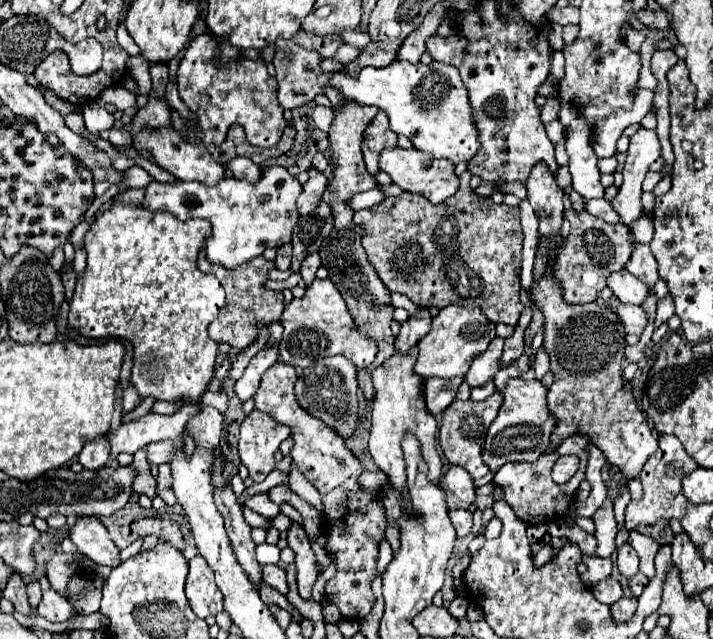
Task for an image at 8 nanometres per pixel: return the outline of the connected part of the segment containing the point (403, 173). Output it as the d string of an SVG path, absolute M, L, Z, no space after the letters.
M384 149L380 155L380 169L386 171L396 185L400 185L406 191L412 193L420 193L424 197L428 197L432 203L442 203L448 197L452 197L460 185L460 179L454 173L454 163L448 159L434 159L418 149Z

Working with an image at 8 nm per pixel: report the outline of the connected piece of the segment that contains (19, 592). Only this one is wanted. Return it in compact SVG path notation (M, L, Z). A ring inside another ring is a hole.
M12 573L12 577L8 579L8 585L4 589L4 597L8 601L12 601L12 605L16 607L16 611L20 611L20 613L34 613L34 609L28 603L26 585L24 585L20 573Z

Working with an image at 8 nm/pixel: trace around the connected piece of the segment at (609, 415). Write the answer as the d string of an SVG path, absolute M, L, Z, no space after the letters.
M556 245L548 251L548 261L542 277L532 281L532 303L544 315L544 343L550 357L550 371L554 383L548 391L548 409L556 417L556 429L552 431L550 445L560 445L562 439L572 433L590 433L592 443L602 449L608 463L620 467L620 471L632 479L638 477L646 459L656 453L658 441L648 429L646 415L638 409L632 395L632 383L624 379L622 369L626 363L626 329L620 317L604 303L568 305L560 285L552 281L552 257L560 251Z

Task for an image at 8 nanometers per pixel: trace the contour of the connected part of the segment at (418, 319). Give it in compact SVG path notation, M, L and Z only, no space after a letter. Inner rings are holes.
M420 309L420 313L410 315L406 323L402 323L402 331L396 337L396 351L408 355L408 351L430 331L430 313L428 309Z

